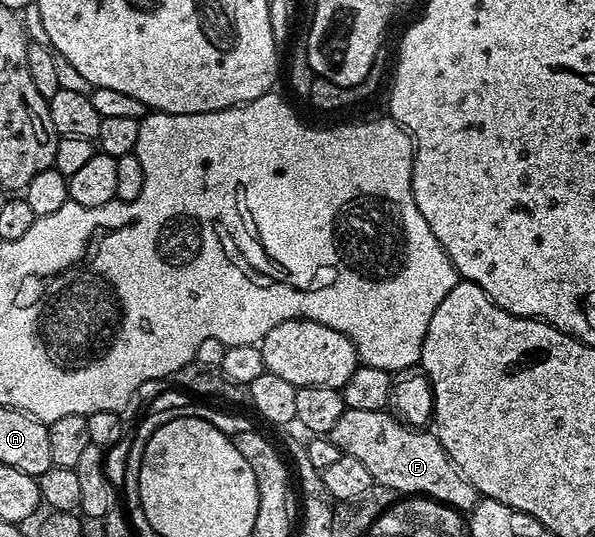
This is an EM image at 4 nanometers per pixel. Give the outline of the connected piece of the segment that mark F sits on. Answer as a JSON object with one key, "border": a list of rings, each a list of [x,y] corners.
{"border":[[[347,408],[344,414],[340,414],[336,426],[332,426],[328,438],[339,448],[341,455],[364,462],[375,484],[388,486],[396,494],[425,496],[463,514],[469,514],[480,499],[477,490],[448,458],[433,431],[411,428],[389,411]]]}

